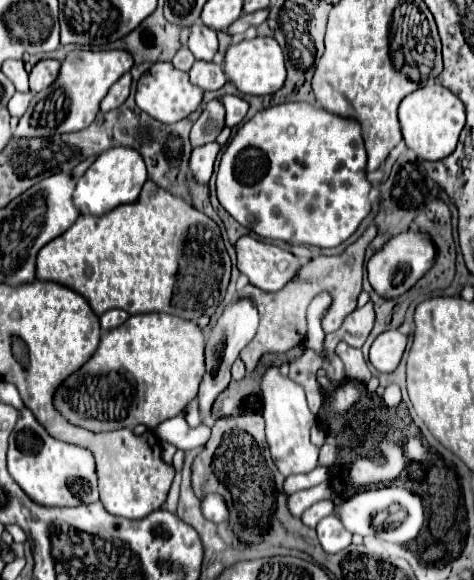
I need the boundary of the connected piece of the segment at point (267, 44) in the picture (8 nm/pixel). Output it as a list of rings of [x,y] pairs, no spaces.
[[[253,38],[231,44],[225,54],[225,72],[241,94],[253,94],[253,96],[275,94],[277,90],[283,88],[287,80],[285,56],[275,38]]]

